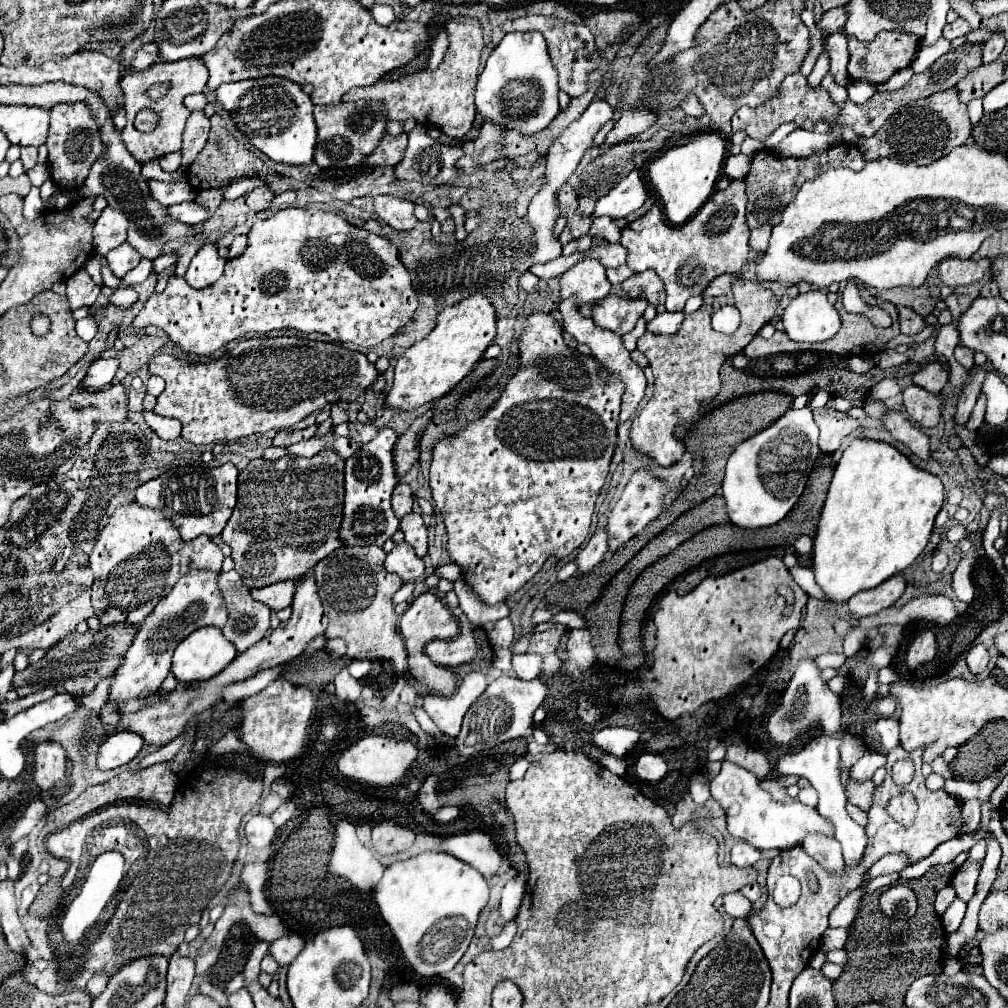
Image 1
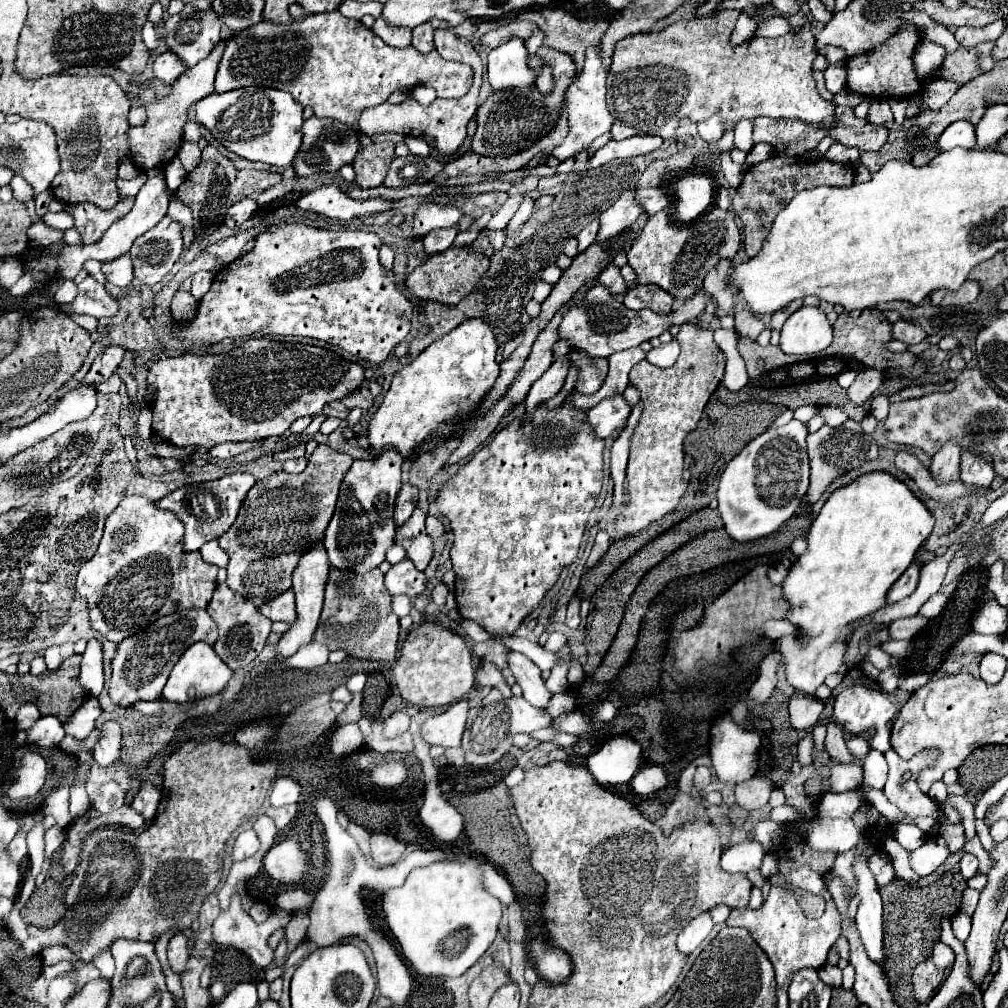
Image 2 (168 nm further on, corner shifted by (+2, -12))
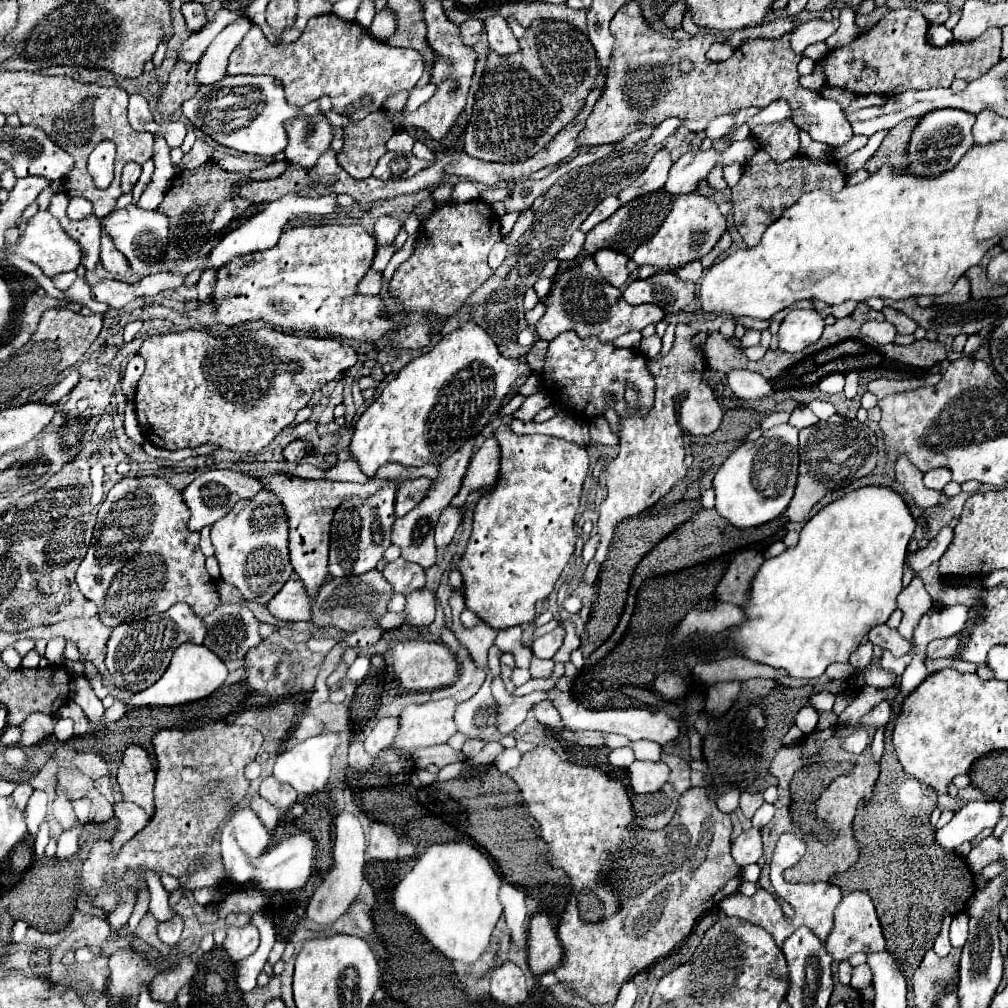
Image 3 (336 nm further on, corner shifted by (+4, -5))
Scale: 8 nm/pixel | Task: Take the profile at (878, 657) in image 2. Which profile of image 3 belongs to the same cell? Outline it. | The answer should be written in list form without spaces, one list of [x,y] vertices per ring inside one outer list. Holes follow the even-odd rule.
[[[870,642],[858,646],[856,652],[850,656],[850,664],[854,668],[864,668],[864,666],[870,664],[870,660],[872,660],[872,644]]]

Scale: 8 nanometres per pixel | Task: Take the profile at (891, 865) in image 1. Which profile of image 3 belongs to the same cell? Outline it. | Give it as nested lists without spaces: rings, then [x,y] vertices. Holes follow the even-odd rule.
[[[968,802],[944,828],[936,830],[936,842],[954,850],[964,842],[970,842],[984,828],[994,828],[1000,820],[1000,812],[1000,802]]]

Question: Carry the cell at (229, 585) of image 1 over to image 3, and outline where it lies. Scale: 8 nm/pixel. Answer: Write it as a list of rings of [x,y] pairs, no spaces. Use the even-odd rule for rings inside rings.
[[[220,580],[218,592],[220,592],[222,604],[204,618],[204,626],[206,626],[204,646],[210,648],[224,662],[242,660],[250,648],[254,648],[254,646],[258,646],[258,642],[262,642],[262,638],[258,634],[258,620],[254,618],[252,610],[242,604],[242,596],[238,594],[238,590],[234,590],[234,586],[228,586],[228,582]]]

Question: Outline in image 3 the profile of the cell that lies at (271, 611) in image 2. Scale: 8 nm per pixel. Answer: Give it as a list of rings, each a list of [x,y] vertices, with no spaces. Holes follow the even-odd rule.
[[[292,574],[284,588],[268,602],[270,614],[278,620],[306,620],[312,622],[314,598],[306,592],[298,574]]]

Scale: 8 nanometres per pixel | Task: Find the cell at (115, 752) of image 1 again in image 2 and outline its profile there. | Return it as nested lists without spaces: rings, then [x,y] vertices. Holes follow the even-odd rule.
[[[106,723],[102,727],[104,737],[96,743],[96,747],[92,749],[94,761],[100,767],[112,767],[120,761],[122,757],[122,735],[120,735],[120,725],[118,723]]]

